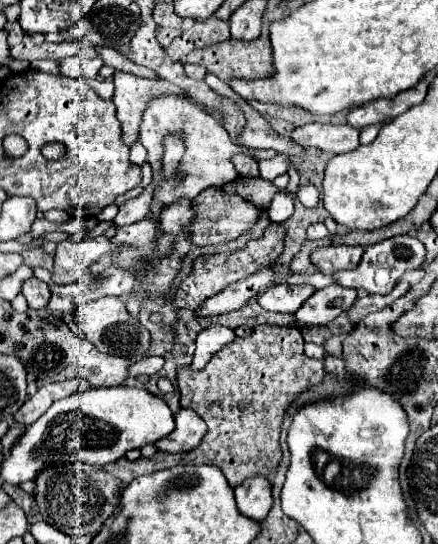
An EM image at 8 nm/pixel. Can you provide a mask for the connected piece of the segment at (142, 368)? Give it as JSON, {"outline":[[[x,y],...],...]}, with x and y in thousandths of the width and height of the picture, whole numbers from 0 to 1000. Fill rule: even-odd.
{"outline":[[[338,654],[338,658],[324,658],[320,665],[306,665],[306,669],[292,676],[292,688],[297,688],[301,695],[311,695],[311,691],[320,691],[320,688],[352,691],[352,688],[361,688],[361,680],[370,676],[370,669],[374,669],[374,658],[365,658],[365,654]]]}

